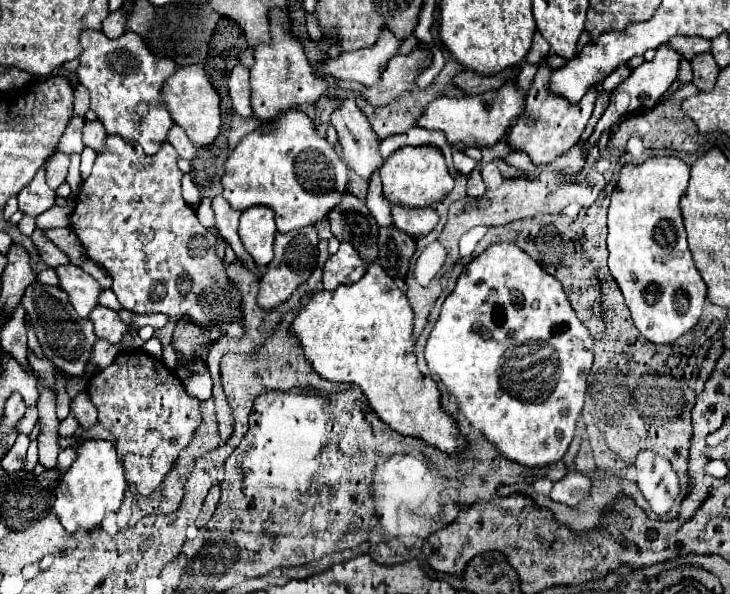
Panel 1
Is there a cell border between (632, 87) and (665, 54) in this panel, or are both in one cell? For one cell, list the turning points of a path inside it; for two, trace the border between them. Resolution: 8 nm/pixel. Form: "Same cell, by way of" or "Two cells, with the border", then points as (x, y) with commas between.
Same cell, by way of (648, 72)

